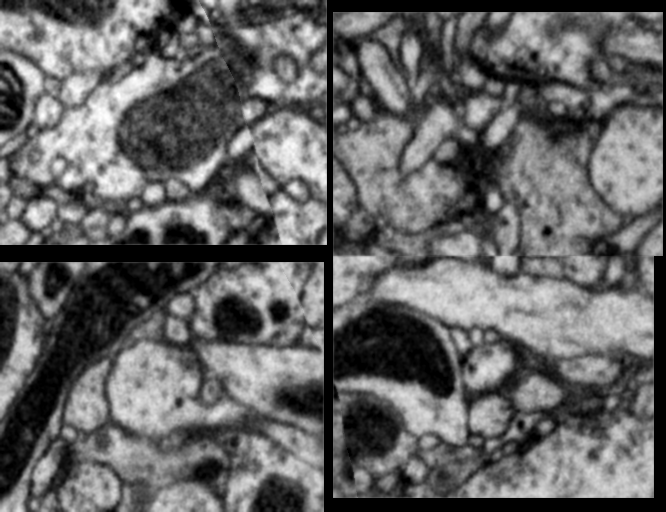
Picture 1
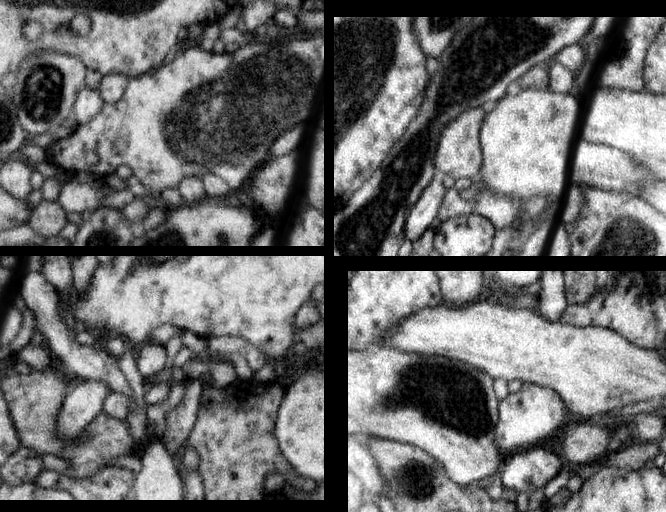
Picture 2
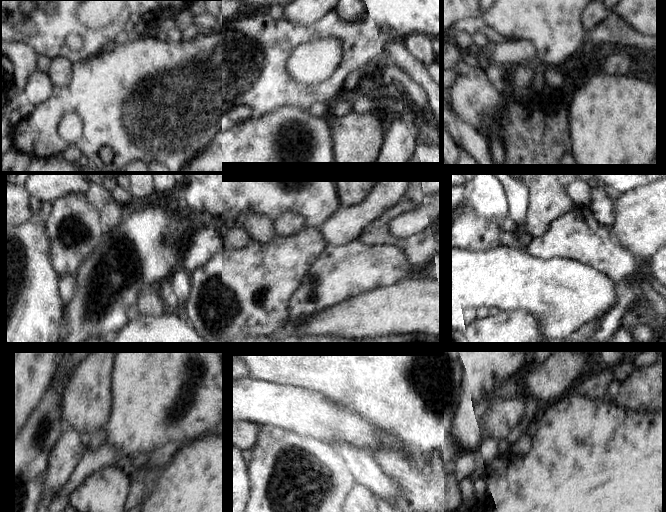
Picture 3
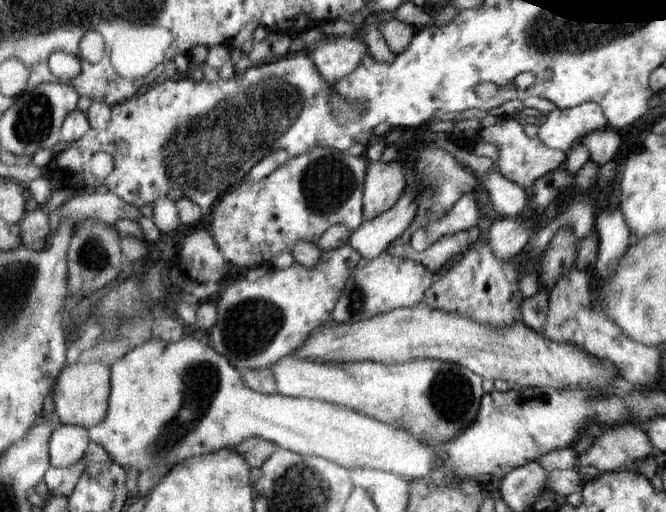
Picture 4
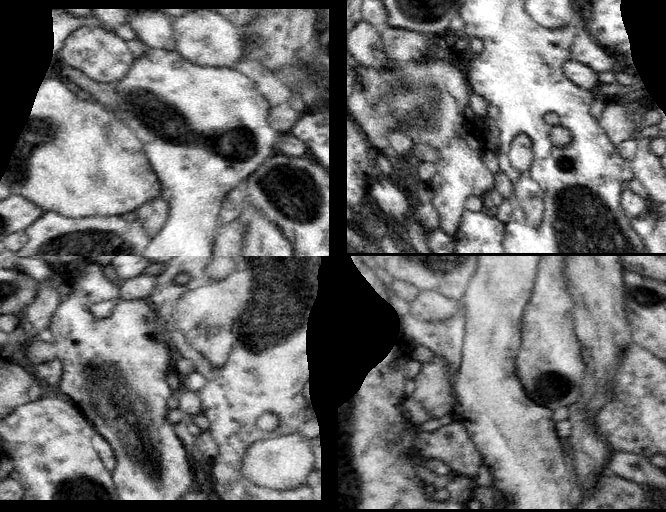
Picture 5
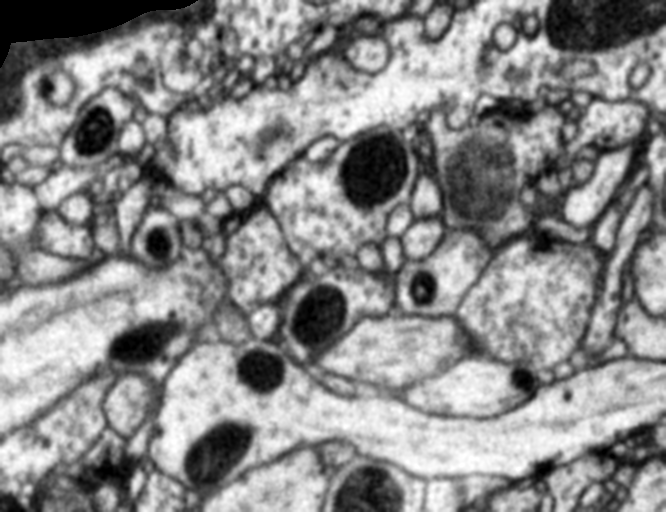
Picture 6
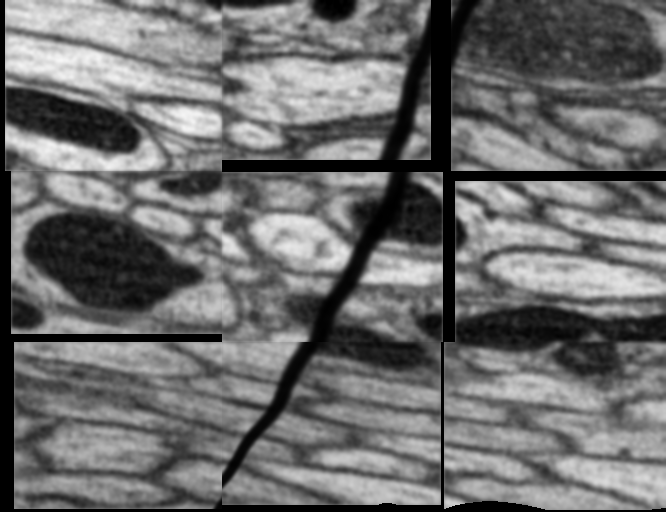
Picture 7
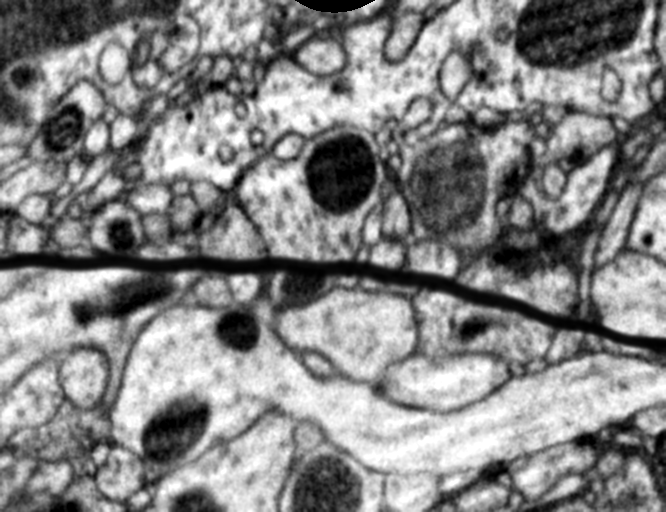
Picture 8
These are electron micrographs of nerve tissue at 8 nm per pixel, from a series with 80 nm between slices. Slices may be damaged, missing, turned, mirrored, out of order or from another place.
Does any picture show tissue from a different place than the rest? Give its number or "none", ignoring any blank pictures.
7

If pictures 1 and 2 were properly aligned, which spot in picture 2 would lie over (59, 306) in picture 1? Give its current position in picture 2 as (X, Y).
(434, 52)

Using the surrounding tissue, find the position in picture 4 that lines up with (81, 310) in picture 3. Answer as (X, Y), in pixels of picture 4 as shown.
(85, 335)

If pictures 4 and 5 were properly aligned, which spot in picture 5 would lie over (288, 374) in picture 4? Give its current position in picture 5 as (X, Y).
(240, 221)

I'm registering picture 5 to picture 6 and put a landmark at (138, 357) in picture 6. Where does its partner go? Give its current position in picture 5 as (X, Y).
(249, 41)

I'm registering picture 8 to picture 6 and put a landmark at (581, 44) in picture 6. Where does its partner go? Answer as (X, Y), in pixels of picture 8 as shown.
(549, 56)

